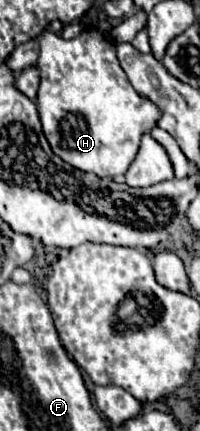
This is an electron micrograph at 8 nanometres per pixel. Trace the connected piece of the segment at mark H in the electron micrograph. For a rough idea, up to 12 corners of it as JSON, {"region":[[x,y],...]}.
{"region":[[47,29],[36,106],[55,155],[129,169],[161,109],[115,41]]}

